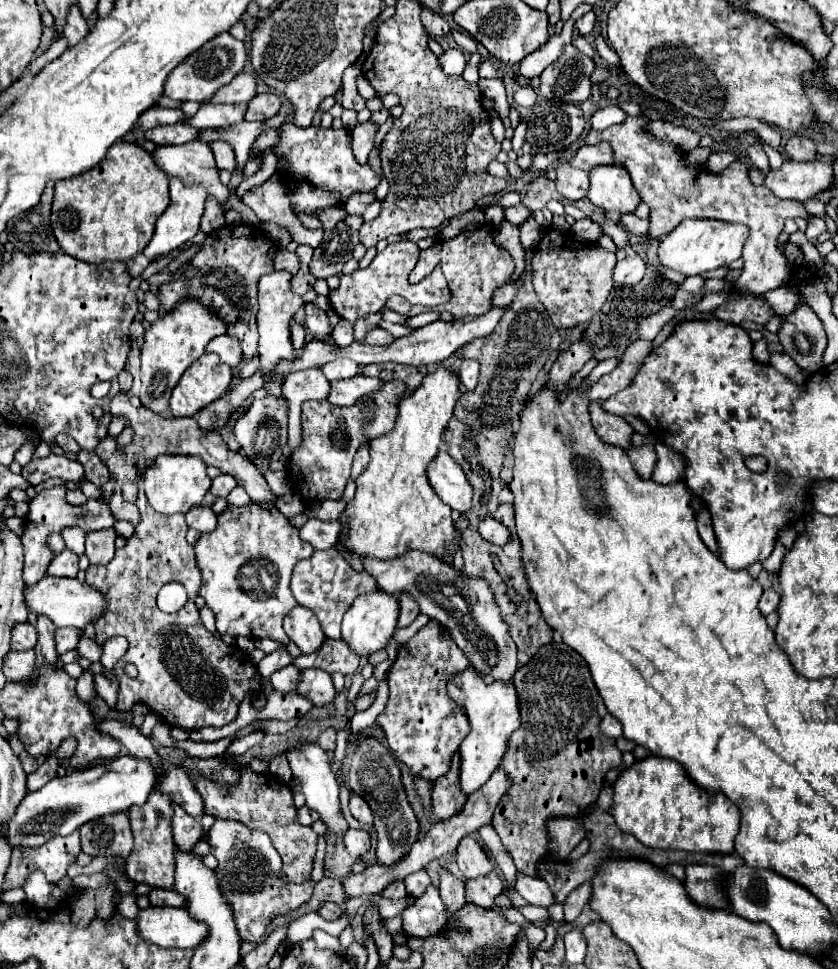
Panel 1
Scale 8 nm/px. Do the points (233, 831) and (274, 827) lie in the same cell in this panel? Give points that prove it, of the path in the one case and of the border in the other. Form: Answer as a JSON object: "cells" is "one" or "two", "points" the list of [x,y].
{"cells":"two","points":[[216,819],[233,820],[241,822],[251,827],[251,829],[264,831],[272,839],[274,848],[280,853],[283,862],[280,876],[287,881]]}

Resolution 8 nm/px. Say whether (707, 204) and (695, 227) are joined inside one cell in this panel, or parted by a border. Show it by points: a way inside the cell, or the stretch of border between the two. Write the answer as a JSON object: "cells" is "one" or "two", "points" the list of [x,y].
{"cells":"two","points":[[660,240],[672,232],[678,224],[681,224],[684,218],[711,218],[742,224]]}

